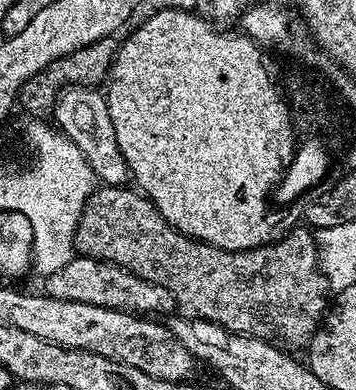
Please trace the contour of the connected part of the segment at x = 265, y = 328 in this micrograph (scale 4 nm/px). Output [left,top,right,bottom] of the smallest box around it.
[73,185,331,347]

